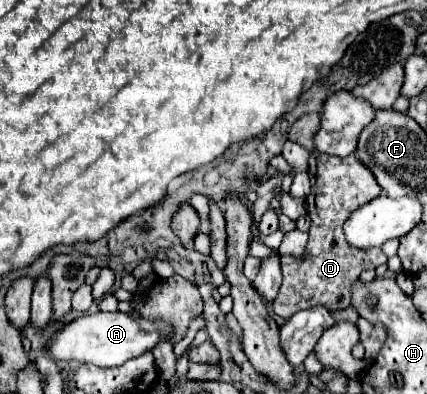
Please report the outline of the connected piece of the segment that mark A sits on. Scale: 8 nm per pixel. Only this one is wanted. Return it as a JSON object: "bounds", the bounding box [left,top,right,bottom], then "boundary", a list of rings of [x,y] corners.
{"bounds":[48,312,174,368],"boundary":[[[96,312],[84,314],[74,322],[66,324],[48,344],[48,354],[58,360],[78,360],[90,362],[94,366],[112,368],[122,366],[130,358],[136,358],[144,352],[152,352],[160,340],[170,342],[174,336],[174,328],[168,322],[156,322],[146,318],[132,318],[132,314],[122,312]]]}

